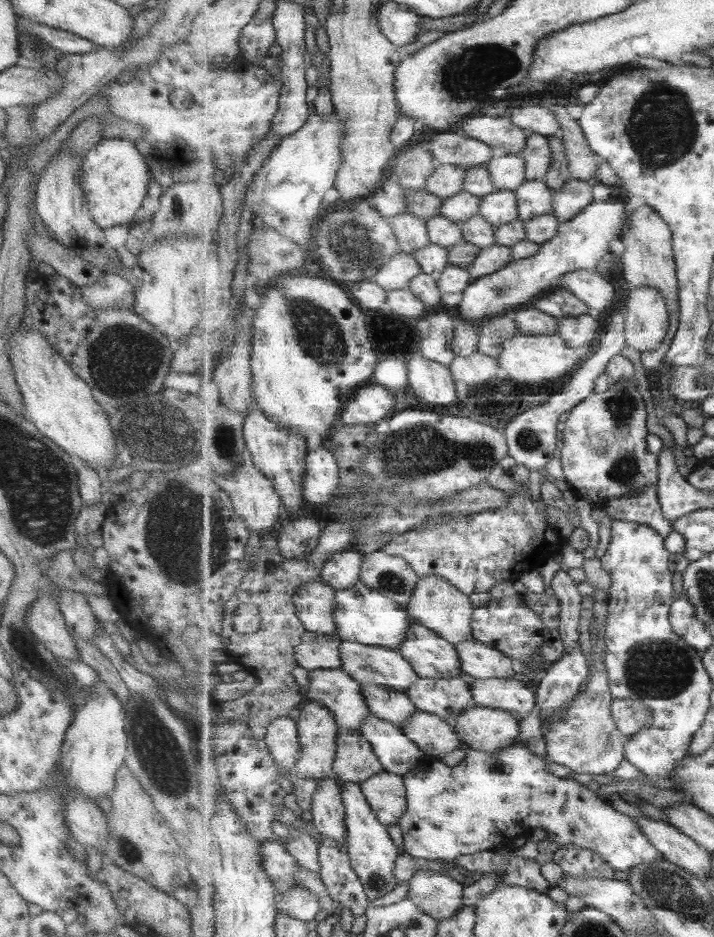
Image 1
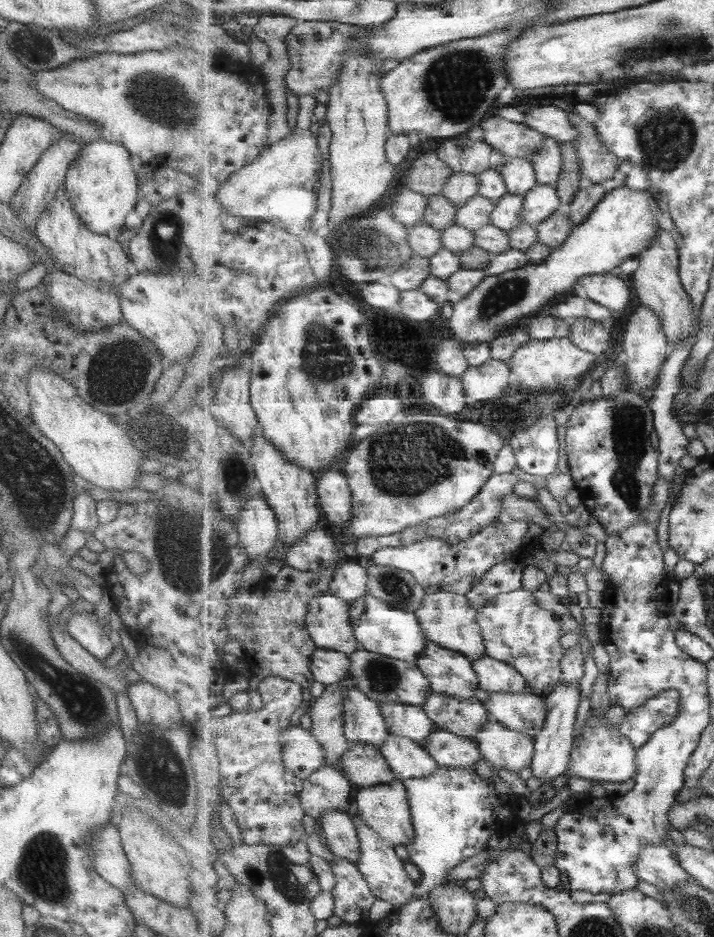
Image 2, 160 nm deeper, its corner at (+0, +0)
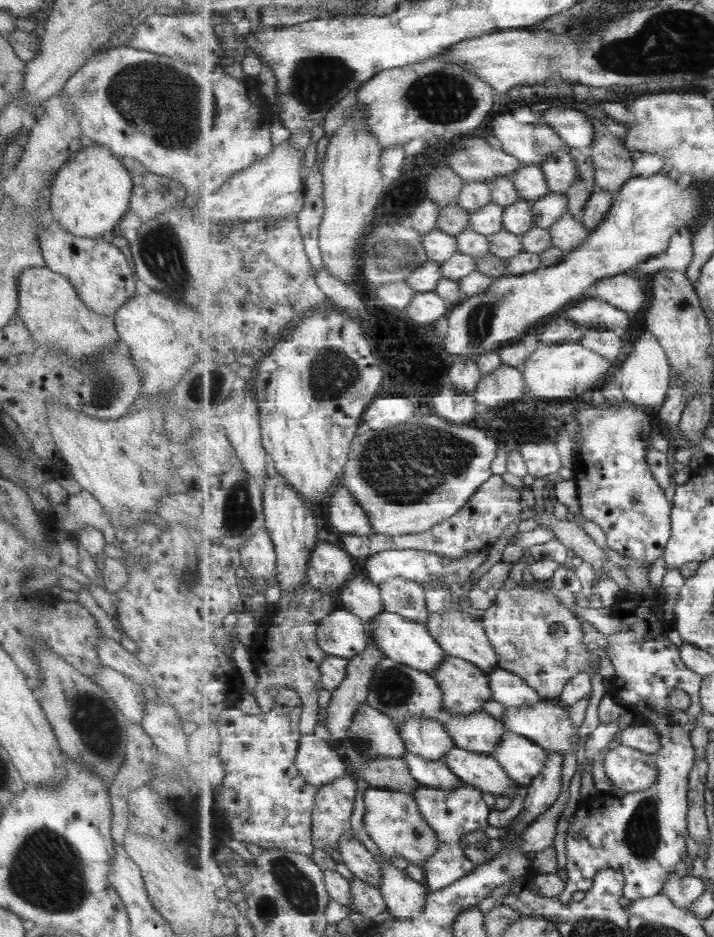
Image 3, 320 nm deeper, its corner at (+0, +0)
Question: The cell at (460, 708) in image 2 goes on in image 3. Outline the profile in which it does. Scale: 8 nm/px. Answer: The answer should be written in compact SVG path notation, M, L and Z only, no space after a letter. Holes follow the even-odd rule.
M444 708L440 718L451 734L456 746L467 751L483 755L495 755L506 726L485 711L474 712L469 716L453 714Z

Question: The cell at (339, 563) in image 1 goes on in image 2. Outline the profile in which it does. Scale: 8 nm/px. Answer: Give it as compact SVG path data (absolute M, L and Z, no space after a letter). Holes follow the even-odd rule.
M344 559L337 567L330 592L345 600L350 606L368 596L368 568L360 566L356 559Z

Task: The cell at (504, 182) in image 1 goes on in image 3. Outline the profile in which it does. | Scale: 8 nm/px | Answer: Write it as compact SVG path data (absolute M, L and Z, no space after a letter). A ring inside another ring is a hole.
M525 165L513 175L514 184L521 199L528 202L547 197L550 189L547 177L539 165Z

